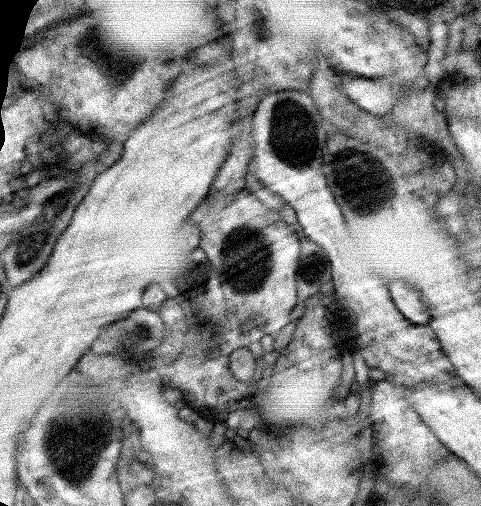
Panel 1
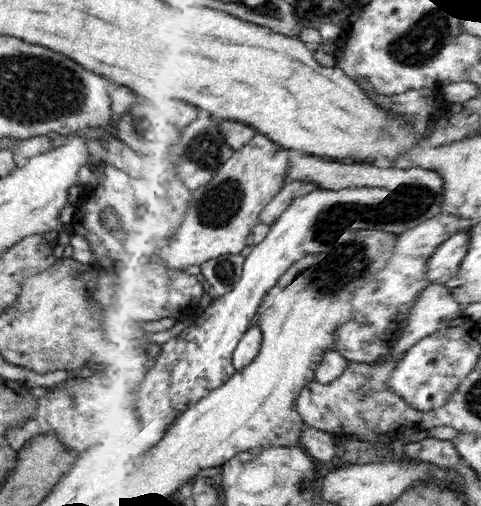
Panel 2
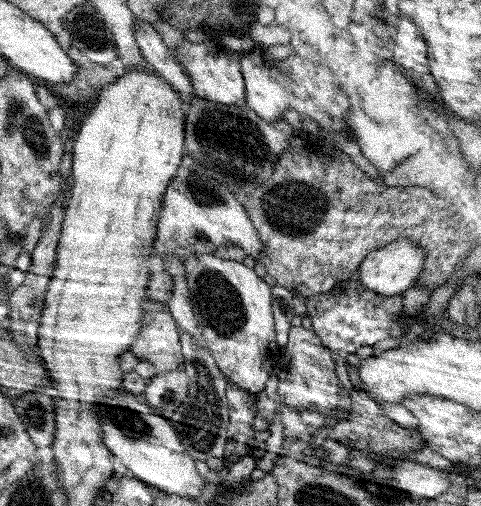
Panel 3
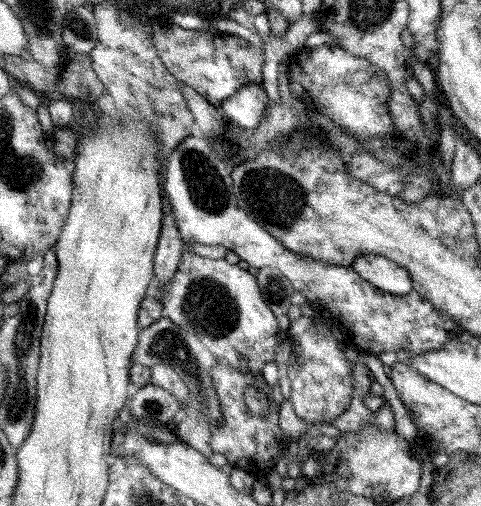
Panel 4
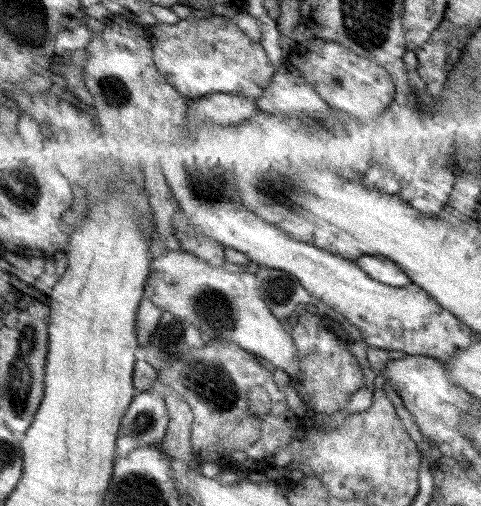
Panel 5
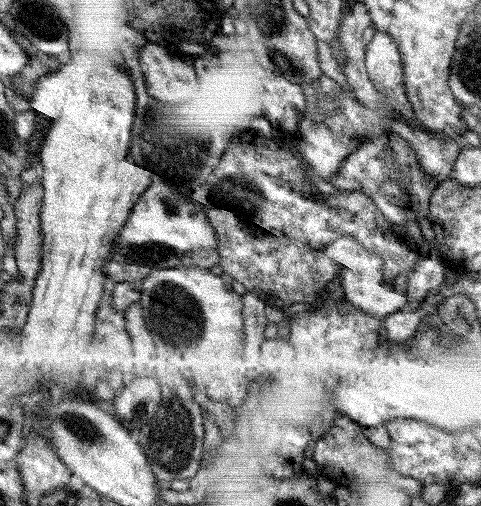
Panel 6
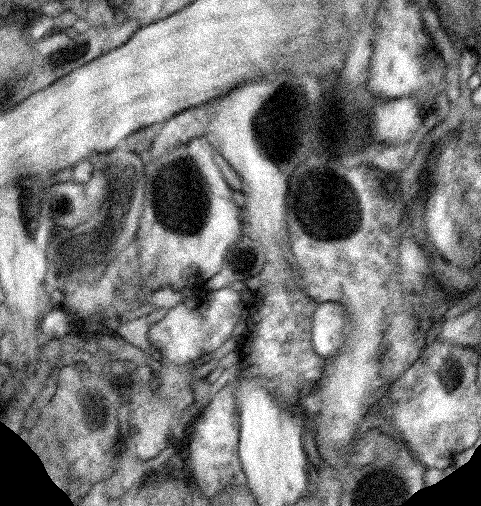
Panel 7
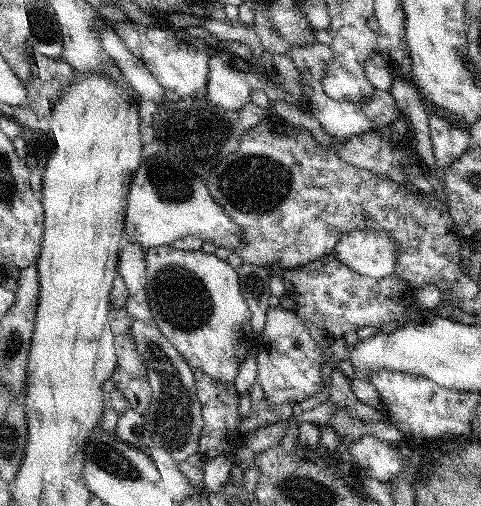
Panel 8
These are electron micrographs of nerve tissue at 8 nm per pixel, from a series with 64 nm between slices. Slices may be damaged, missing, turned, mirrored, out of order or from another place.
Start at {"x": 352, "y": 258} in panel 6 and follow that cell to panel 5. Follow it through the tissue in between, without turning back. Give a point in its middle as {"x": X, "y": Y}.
{"x": 373, "y": 266}

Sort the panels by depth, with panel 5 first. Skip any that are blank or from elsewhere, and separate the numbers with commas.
5, 2, 1, 4, 7, 8, 3, 6

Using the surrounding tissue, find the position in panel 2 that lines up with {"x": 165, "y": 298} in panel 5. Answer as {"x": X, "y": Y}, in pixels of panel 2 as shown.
{"x": 246, "y": 155}

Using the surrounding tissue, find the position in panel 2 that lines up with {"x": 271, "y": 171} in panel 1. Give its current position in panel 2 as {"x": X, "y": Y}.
{"x": 302, "y": 206}

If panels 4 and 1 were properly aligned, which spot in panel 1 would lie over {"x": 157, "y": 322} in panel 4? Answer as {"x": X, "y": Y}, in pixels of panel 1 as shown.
{"x": 192, "y": 251}

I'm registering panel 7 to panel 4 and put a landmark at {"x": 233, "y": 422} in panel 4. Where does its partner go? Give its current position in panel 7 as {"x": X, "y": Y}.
{"x": 97, "y": 283}

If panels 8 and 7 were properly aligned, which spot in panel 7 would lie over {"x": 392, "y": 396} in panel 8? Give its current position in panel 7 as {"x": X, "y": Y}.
{"x": 210, "y": 417}

